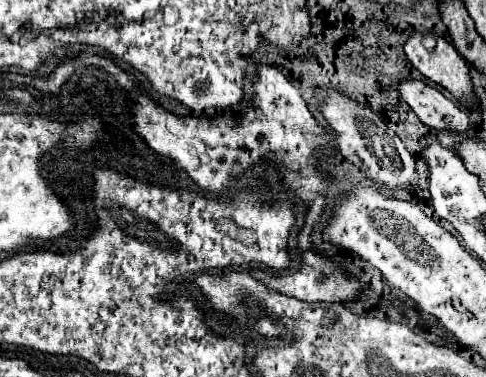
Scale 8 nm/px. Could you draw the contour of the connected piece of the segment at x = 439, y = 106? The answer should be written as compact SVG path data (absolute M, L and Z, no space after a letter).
M401 78L397 82L401 98L411 106L411 110L419 116L419 120L431 128L457 130L463 132L469 128L469 118L455 106L449 98L445 98L437 88L425 84L423 80Z

